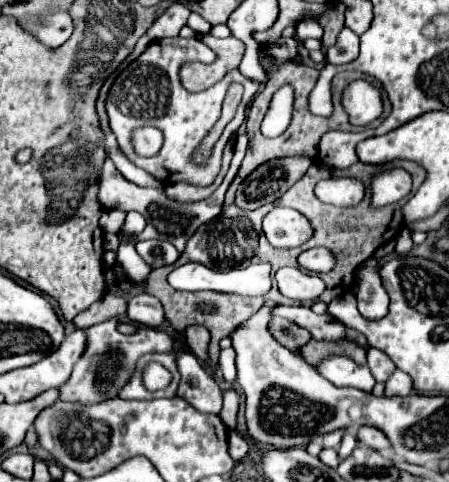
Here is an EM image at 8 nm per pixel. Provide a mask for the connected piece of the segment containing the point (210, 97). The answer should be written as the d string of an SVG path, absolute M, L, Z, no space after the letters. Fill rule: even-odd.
M167 37L167 39L157 39L153 41L147 51L143 55L139 55L135 61L129 63L129 67L125 67L119 77L115 79L105 107L107 107L107 115L109 115L109 127L117 137L117 145L121 151L125 151L127 159L131 163L135 163L137 167L145 169L147 173L151 173L155 179L159 179L165 185L173 185L173 183L189 183L195 187L209 187L215 177L221 171L221 155L223 155L223 147L225 143L237 133L239 125L245 119L245 109L247 103L255 97L255 93L259 91L259 83L253 79L247 79L245 75L241 75L239 69L233 69L225 75L225 79L221 79L219 83L215 83L211 89L205 89L201 93L189 93L181 87L179 83L179 67L185 61L191 59L202 59L204 63L212 63L217 55L203 45L197 37L193 39L181 39L181 37ZM229 83L241 83L245 87L243 99L239 103L237 115L233 117L233 121L225 127L221 139L217 141L215 149L213 149L213 157L209 159L207 165L203 167L195 167L189 163L191 153L195 151L195 147L199 145L199 141L203 141L203 137L209 133L209 129L215 125L215 121L221 115L221 103L227 91ZM157 115L159 115L159 123L157 123ZM143 125L151 125L151 127L161 127L165 131L165 143L163 149L157 157L153 159L139 159L131 147L129 135L135 127L143 127ZM179 175L179 179L177 179Z

